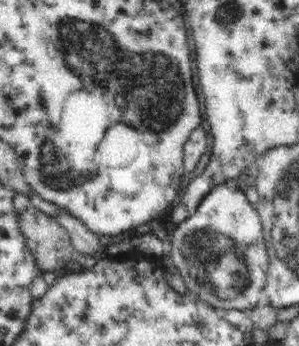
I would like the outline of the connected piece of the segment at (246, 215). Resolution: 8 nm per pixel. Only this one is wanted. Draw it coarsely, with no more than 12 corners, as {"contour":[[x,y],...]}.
{"contour":[[211,189],[167,240],[185,291],[215,310],[264,303],[254,204]]}

